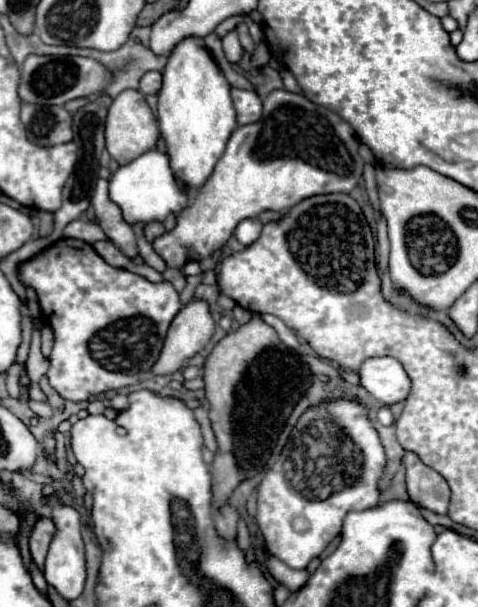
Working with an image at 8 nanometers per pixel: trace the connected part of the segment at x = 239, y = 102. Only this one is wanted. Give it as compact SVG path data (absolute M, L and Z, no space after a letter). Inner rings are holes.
M231 89L231 97L233 97L233 107L237 113L237 123L239 125L247 125L247 123L255 123L261 117L261 97L257 95L257 91L249 89Z

